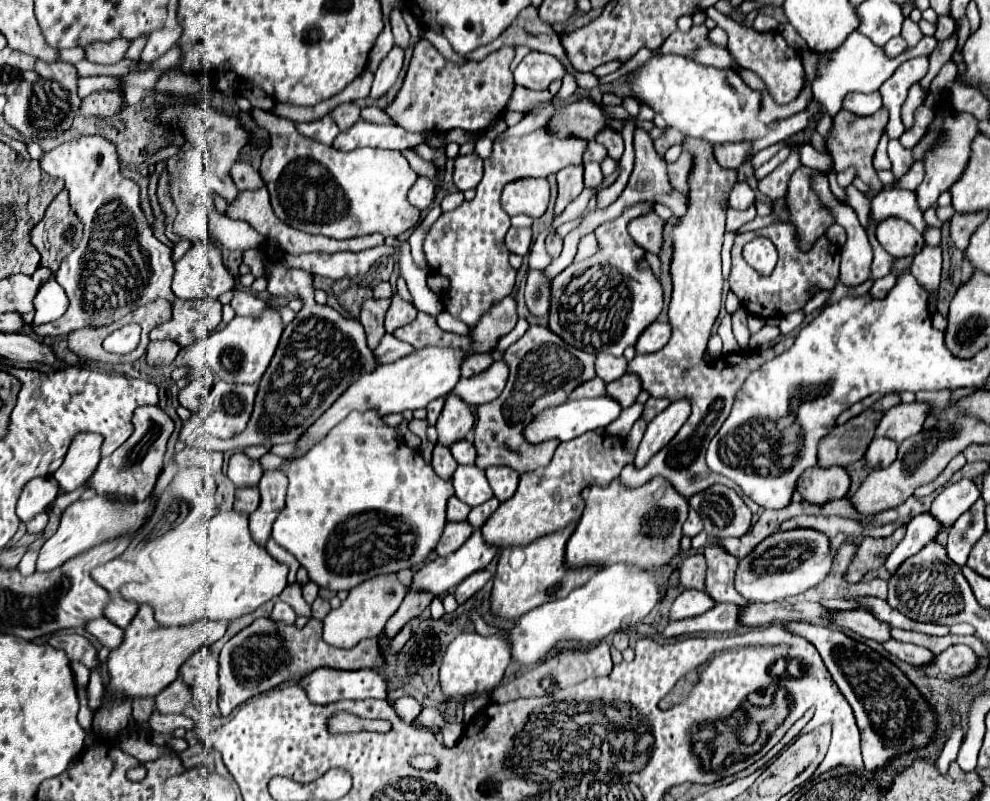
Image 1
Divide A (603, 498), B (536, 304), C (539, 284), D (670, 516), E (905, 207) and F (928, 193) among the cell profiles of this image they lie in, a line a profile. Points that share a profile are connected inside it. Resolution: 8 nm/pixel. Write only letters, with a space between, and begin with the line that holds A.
A D
B C
E
F

